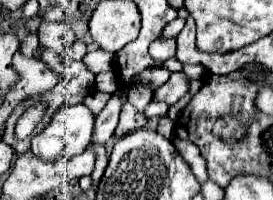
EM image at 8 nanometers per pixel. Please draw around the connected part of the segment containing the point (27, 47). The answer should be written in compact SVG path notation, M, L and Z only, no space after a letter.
M30 33L30 35L26 35L26 39L20 43L20 51L22 51L22 55L26 55L26 57L34 57L34 53L38 51L38 37L36 37L36 33Z

